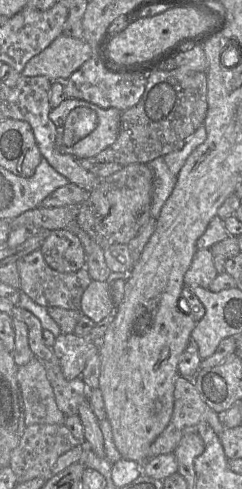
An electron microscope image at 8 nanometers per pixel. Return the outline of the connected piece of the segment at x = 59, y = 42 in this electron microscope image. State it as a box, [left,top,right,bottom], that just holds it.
[24,34,97,82]

